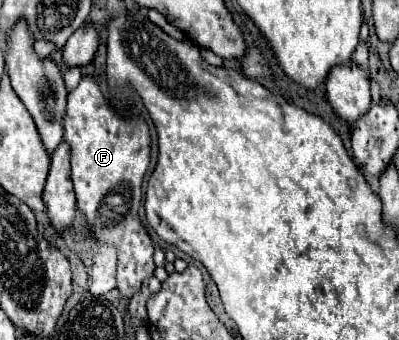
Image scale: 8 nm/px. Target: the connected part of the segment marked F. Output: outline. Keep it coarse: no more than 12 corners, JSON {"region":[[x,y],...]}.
{"region":[[94,78],[68,94],[78,210],[118,250],[120,298],[154,276],[140,222],[150,132]]}

